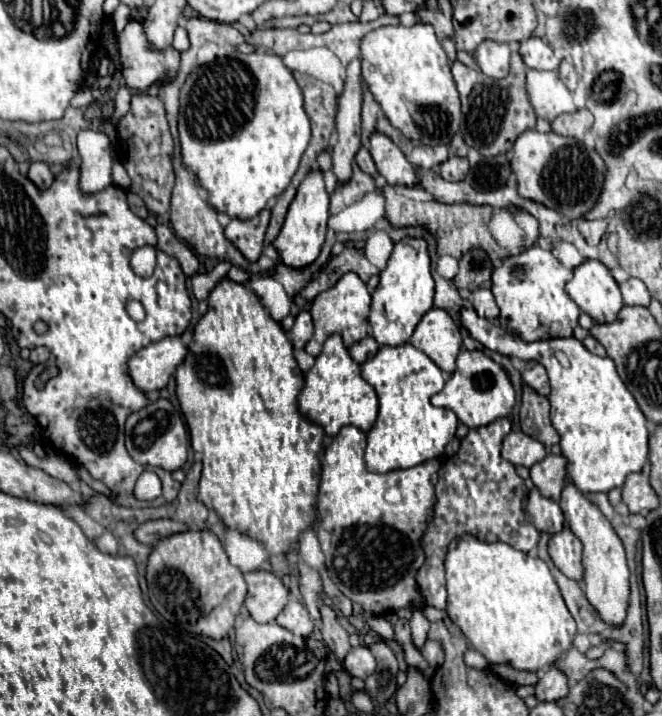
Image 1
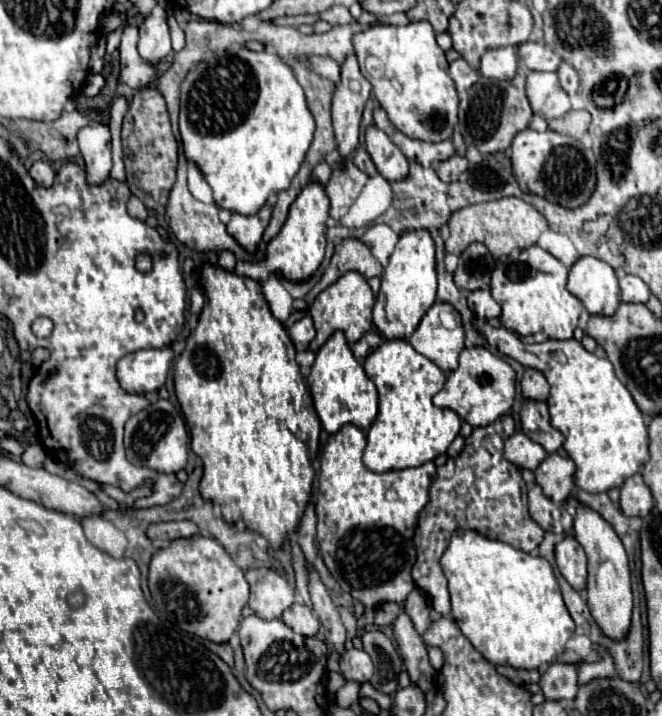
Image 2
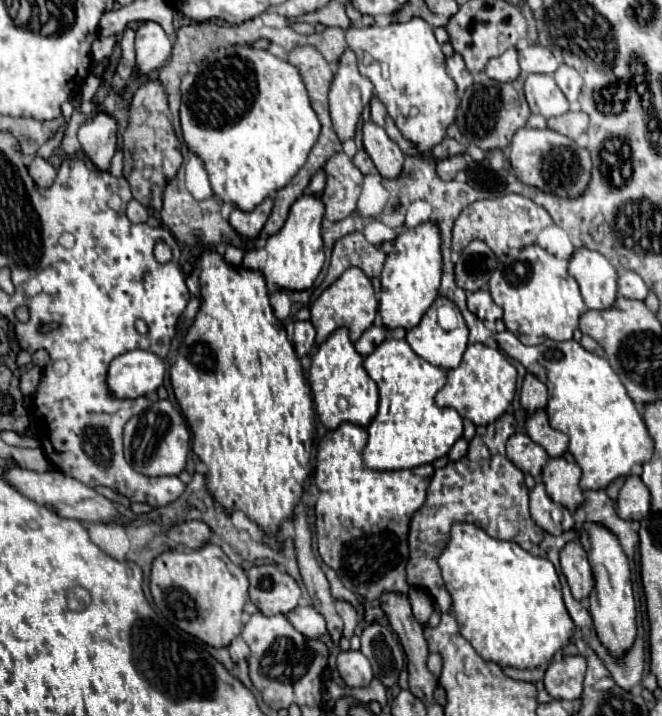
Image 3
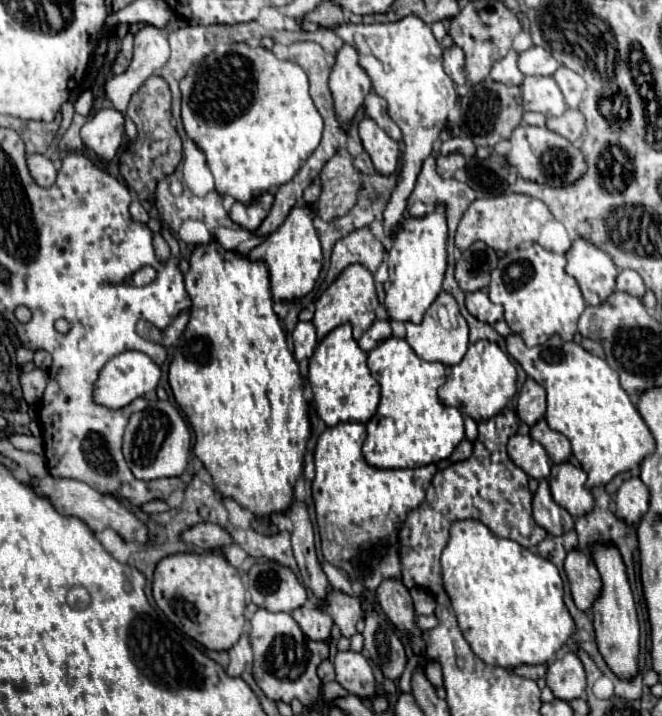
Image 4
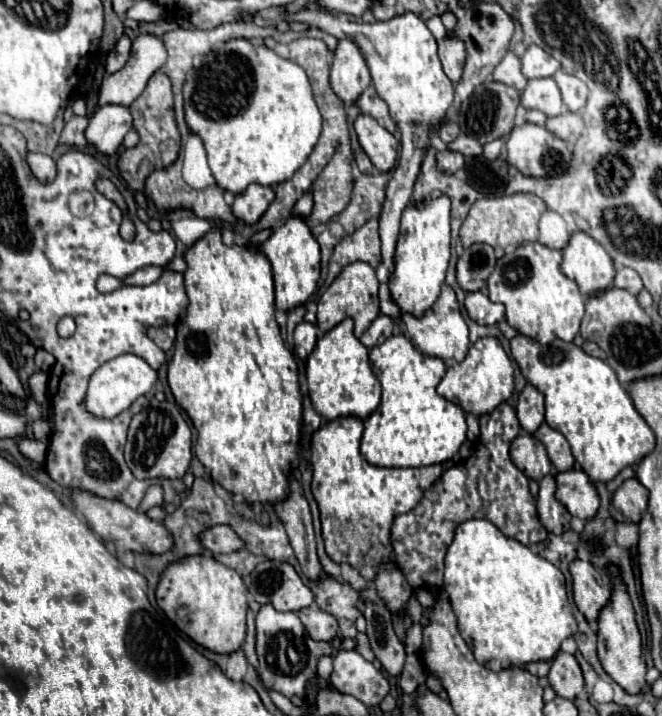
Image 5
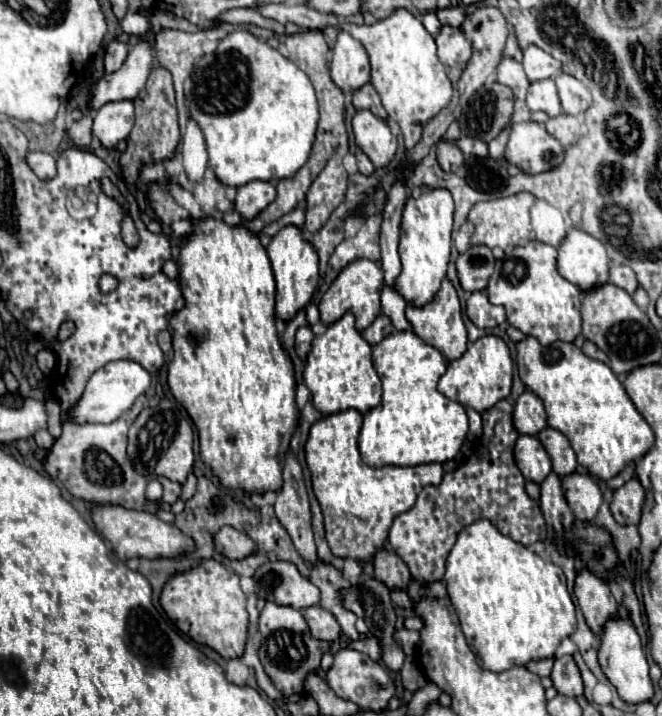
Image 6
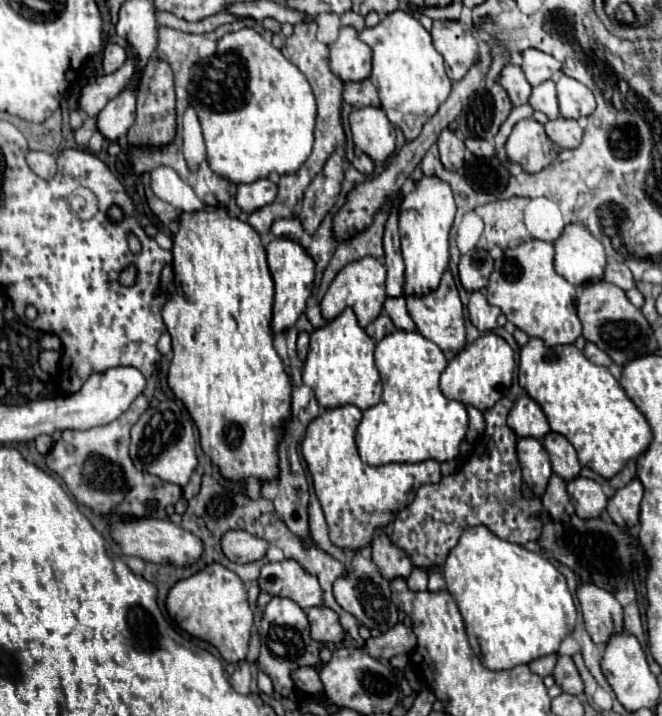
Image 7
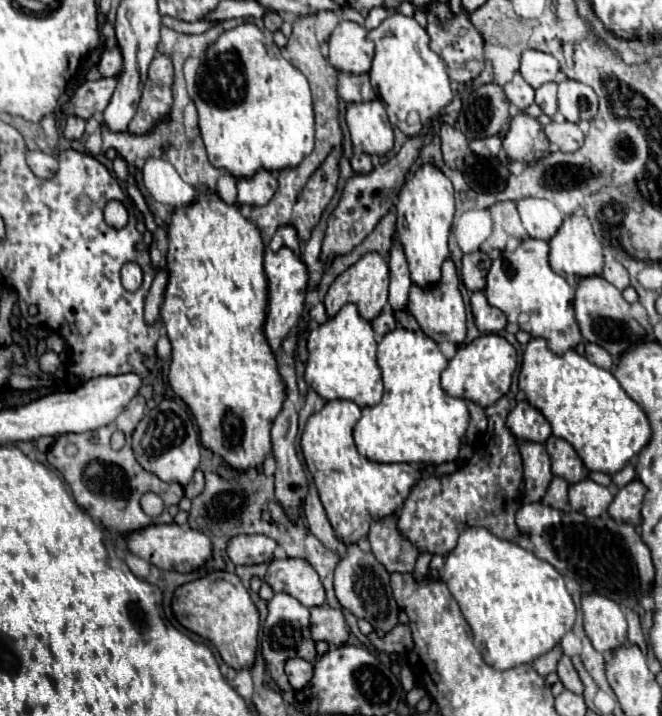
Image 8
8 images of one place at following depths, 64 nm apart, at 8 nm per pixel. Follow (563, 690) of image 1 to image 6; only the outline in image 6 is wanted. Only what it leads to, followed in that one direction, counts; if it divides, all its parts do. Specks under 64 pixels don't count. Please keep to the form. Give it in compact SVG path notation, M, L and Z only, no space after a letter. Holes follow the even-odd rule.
M562 656L556 658L554 668L552 668L552 682L554 688L564 694L564 696L582 696L584 694L584 686L582 686L582 678L580 678L580 670L574 664L572 656Z

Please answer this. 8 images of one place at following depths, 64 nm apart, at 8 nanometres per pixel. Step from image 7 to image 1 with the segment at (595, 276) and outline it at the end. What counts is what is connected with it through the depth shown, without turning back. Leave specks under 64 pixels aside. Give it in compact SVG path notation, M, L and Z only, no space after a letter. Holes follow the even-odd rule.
M584 260L574 268L572 280L566 284L568 296L596 322L616 320L622 304L620 288L610 268L598 260Z

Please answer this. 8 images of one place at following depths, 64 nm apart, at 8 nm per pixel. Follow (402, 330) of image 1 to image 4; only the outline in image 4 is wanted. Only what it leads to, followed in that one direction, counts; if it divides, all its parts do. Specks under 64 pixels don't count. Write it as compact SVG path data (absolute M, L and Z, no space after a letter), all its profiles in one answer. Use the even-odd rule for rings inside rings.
M436 204L434 210L422 218L404 212L402 228L396 232L392 248L386 256L386 262L390 266L390 278L384 284L386 290L384 306L390 320L402 320L402 322L410 320L418 324L424 318L424 312L430 308L432 300L436 300L436 296L442 290L448 260L446 244L448 244L448 226L444 204Z

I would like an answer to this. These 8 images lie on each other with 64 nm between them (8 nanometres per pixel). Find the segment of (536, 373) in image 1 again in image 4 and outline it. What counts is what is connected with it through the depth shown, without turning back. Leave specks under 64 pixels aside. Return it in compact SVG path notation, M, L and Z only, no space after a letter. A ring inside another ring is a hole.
M532 378L524 382L524 388L518 396L518 416L524 424L534 426L538 420L544 418L546 412L546 392L540 384L536 384Z

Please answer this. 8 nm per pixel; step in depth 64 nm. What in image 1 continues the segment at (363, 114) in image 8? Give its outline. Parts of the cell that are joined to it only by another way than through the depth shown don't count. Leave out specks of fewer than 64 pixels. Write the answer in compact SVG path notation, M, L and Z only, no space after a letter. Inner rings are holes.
M382 132L370 136L370 152L376 162L378 172L388 180L390 186L414 186L416 172L414 166L406 160L400 148Z

